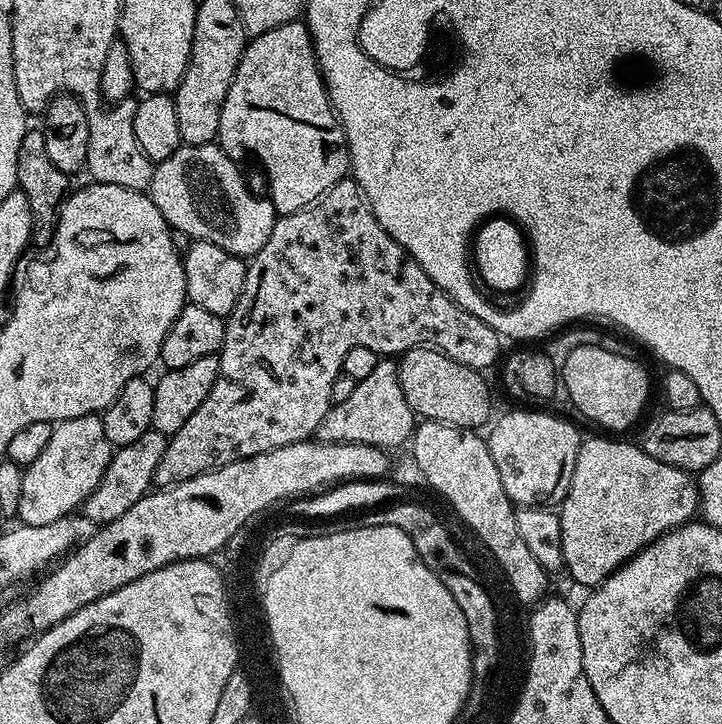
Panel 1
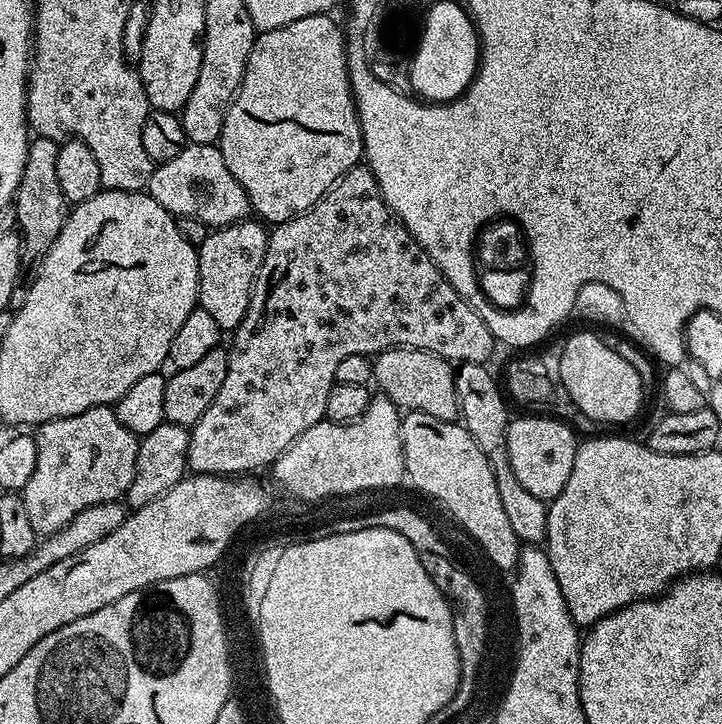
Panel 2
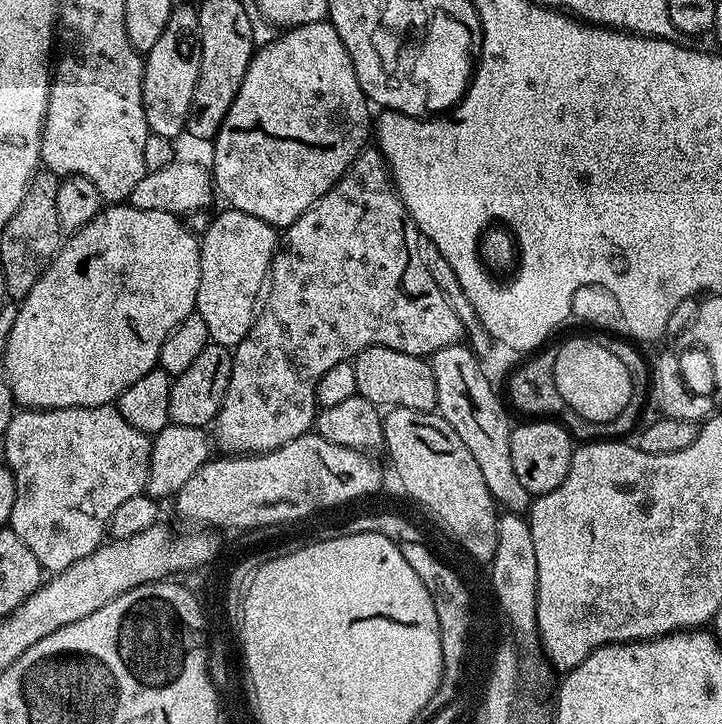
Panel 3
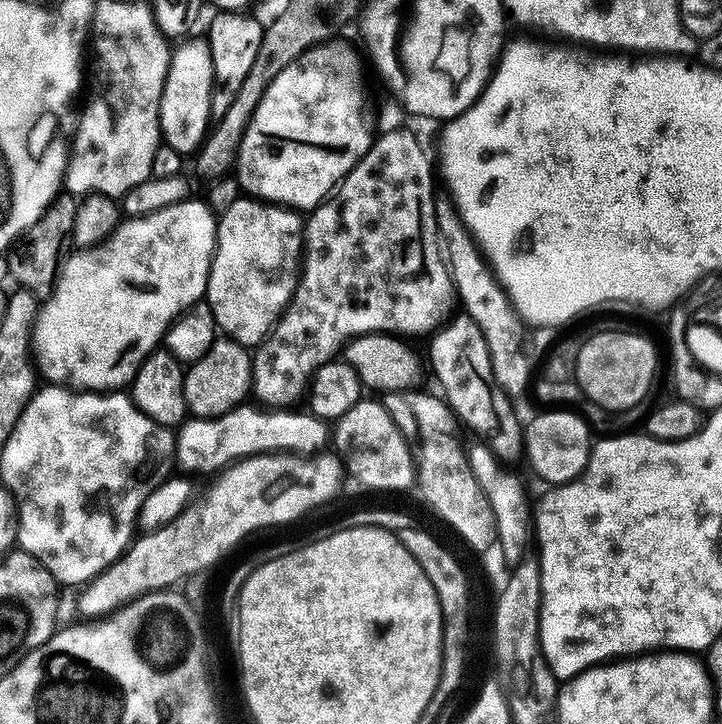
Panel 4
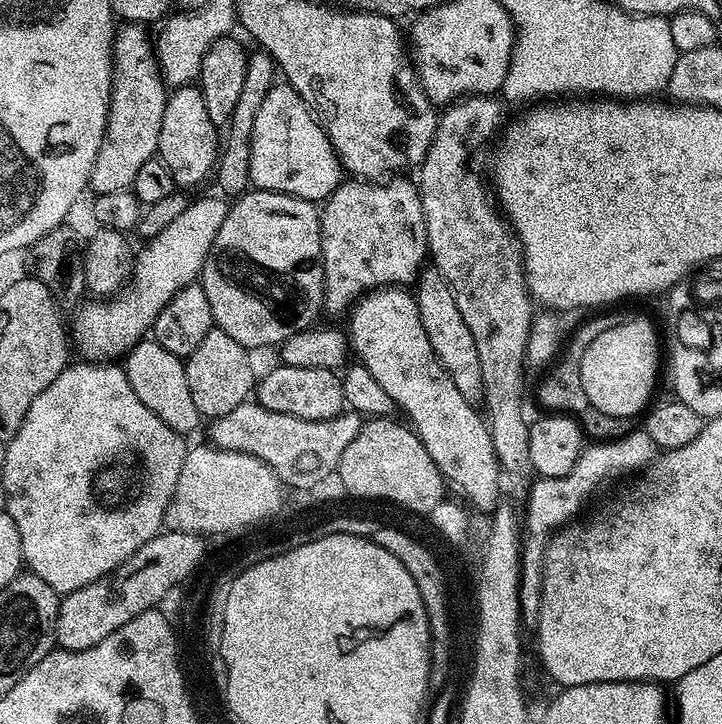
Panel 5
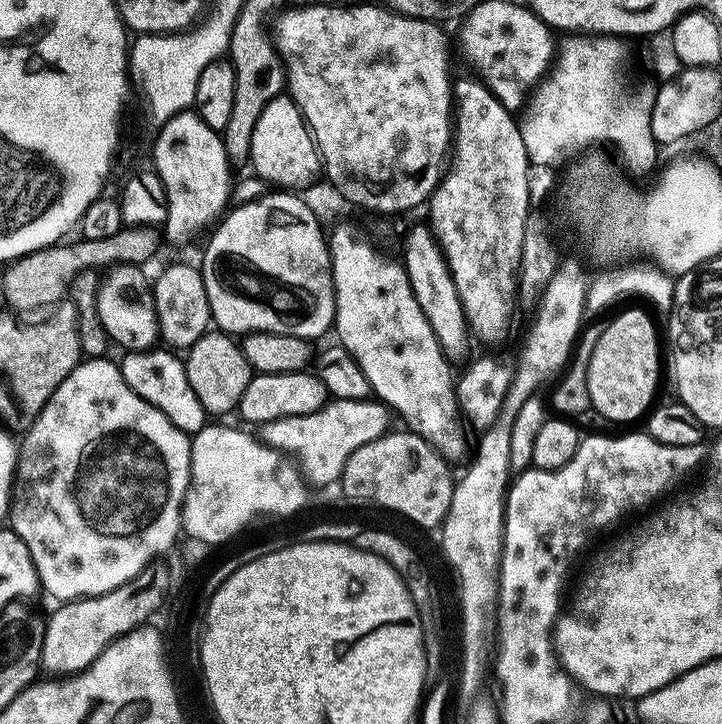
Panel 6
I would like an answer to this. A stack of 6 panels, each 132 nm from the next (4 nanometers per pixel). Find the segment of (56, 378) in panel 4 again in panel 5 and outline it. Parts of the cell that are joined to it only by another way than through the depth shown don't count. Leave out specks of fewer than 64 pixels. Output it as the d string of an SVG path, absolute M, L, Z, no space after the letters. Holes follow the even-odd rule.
M219 194L193 199L186 210L178 214L166 230L162 230L162 234L147 241L144 249L135 253L132 277L127 287L111 298L93 299L93 304L85 303L79 309L80 317L70 328L75 351L77 348L88 362L116 362L139 340L145 339L166 302L170 302L170 298L174 298L174 294L187 284L197 283L212 252L214 238L218 238L218 230L222 230L222 222L226 222L229 207L229 201Z

